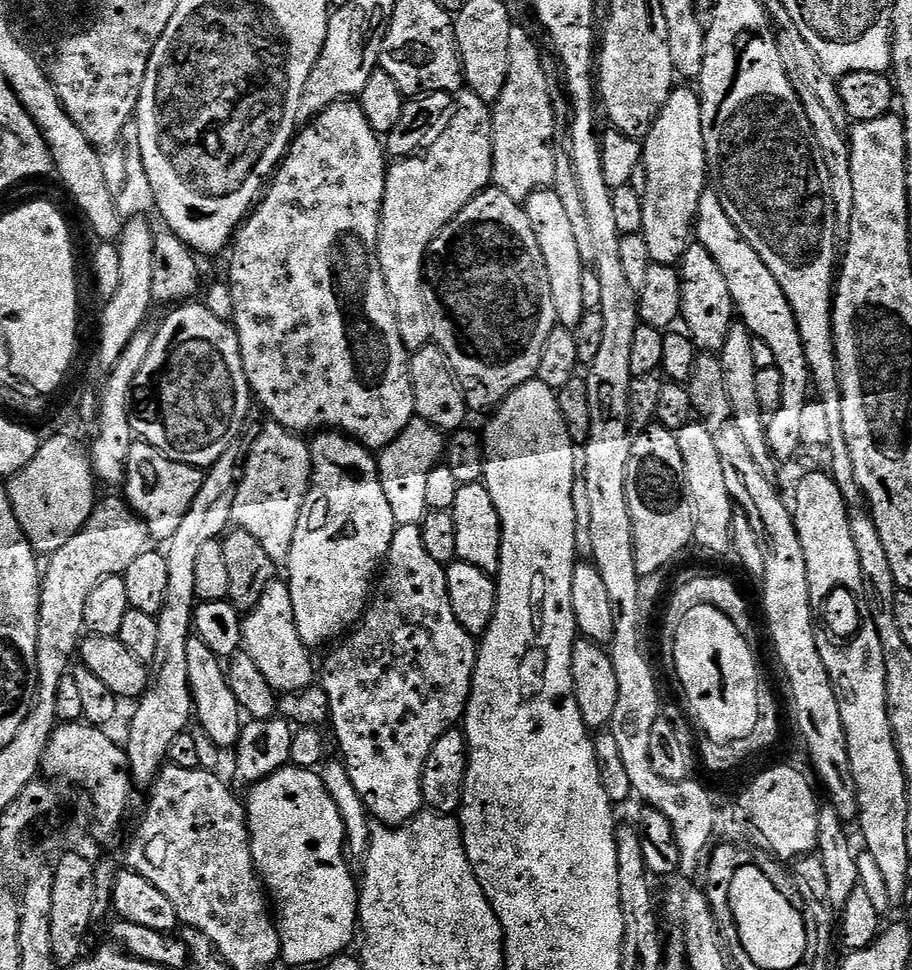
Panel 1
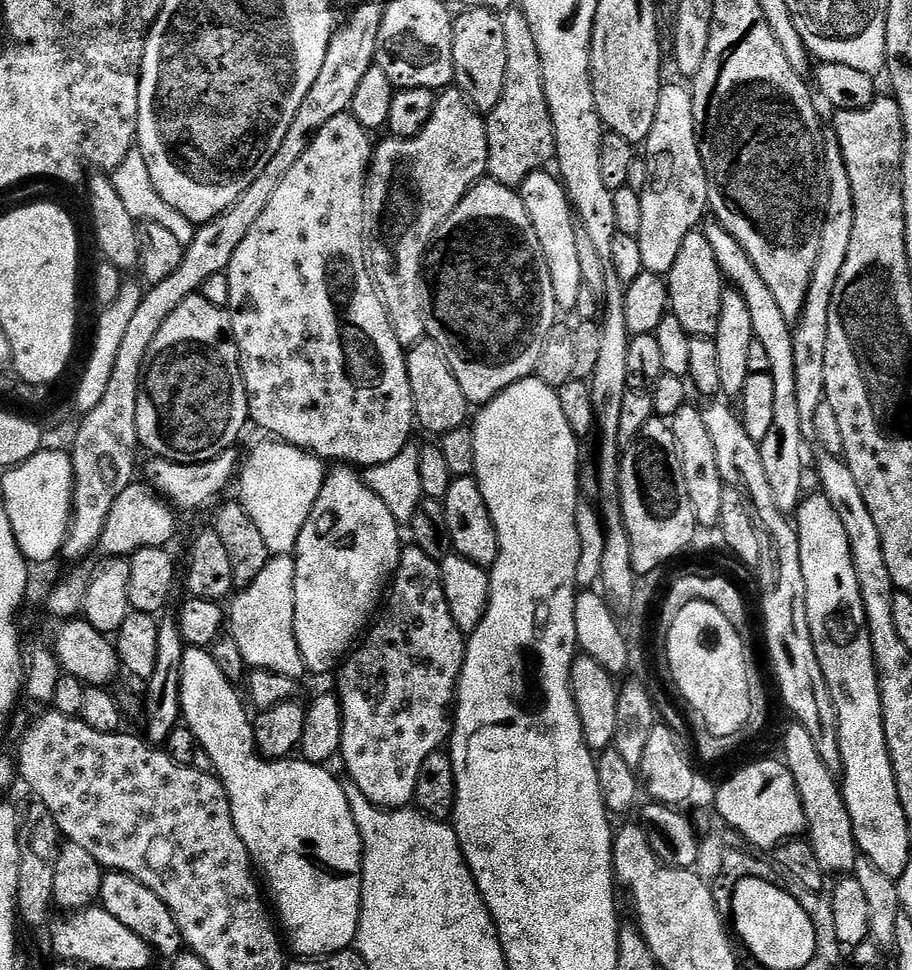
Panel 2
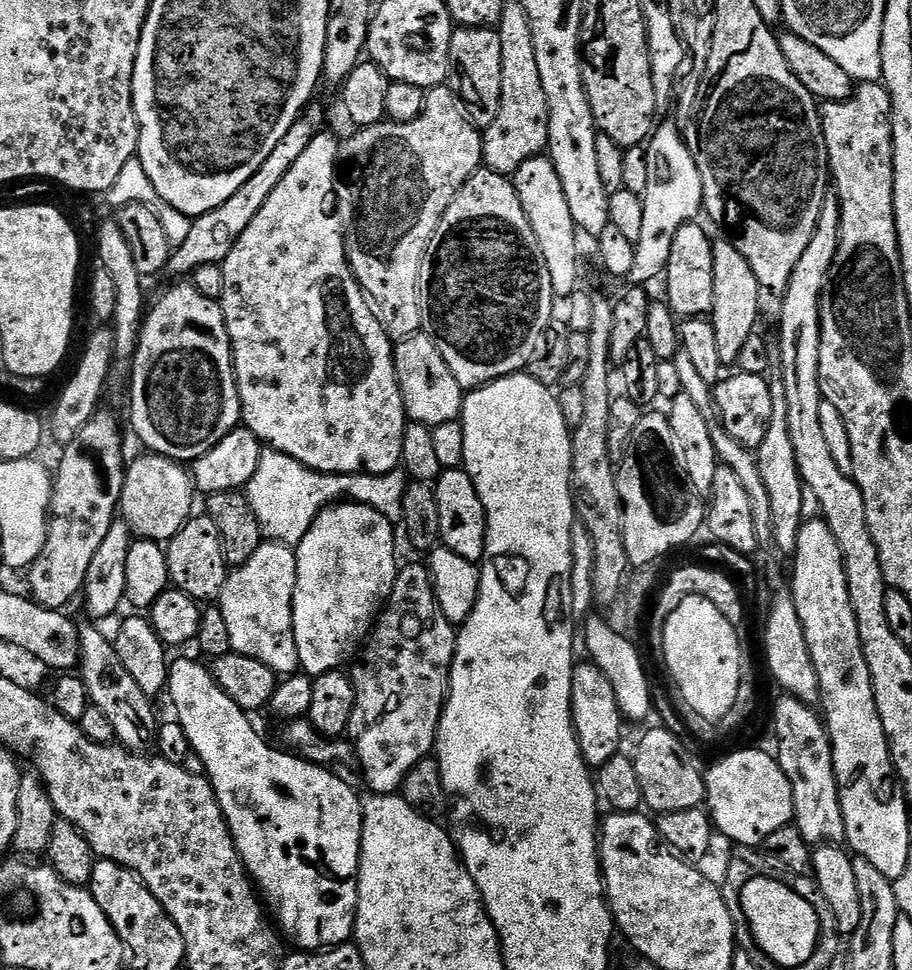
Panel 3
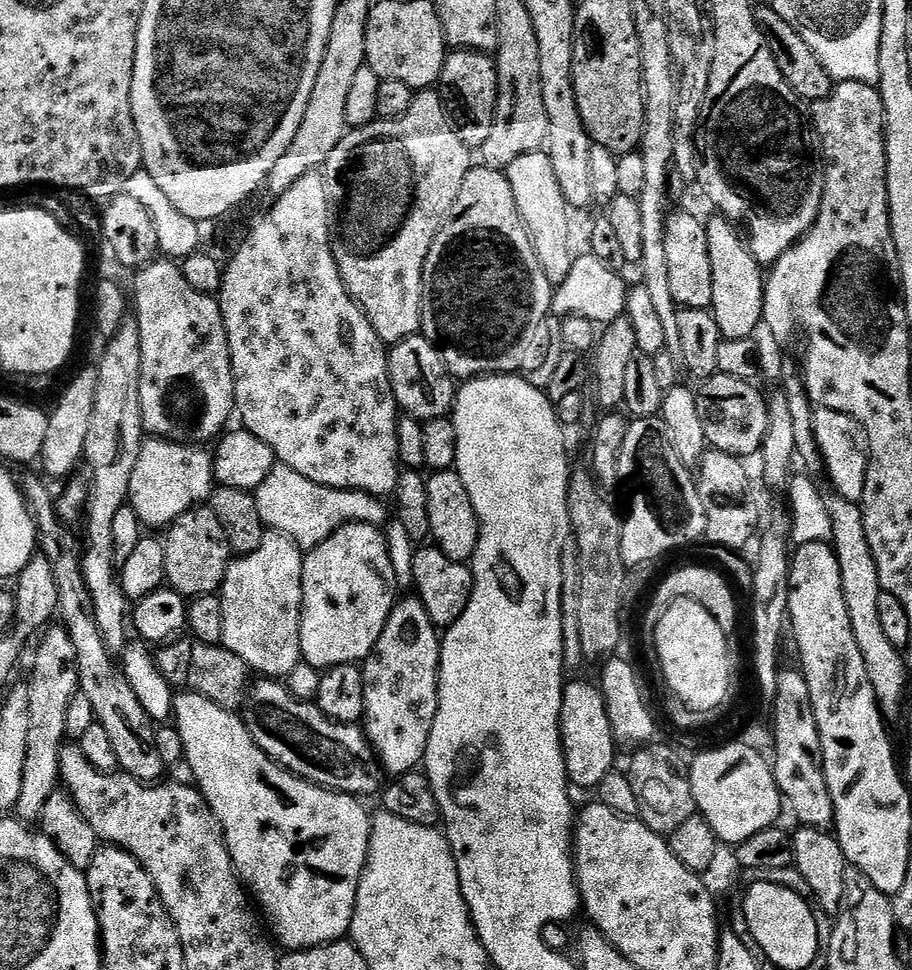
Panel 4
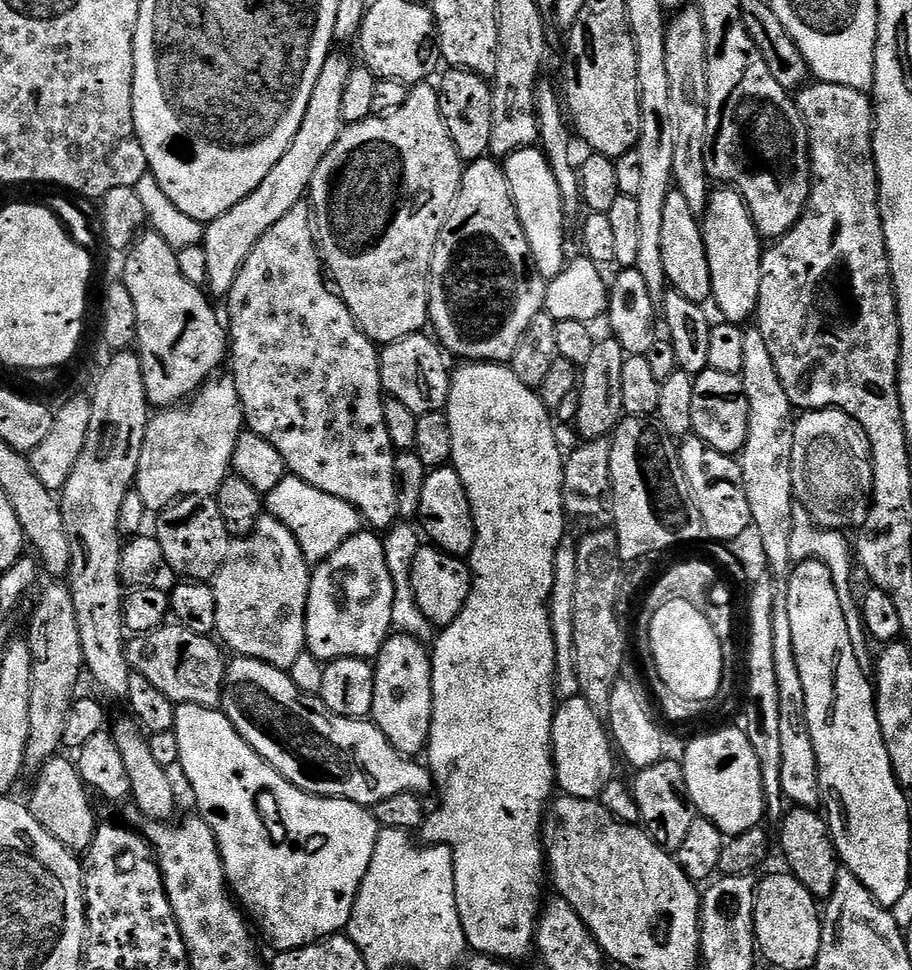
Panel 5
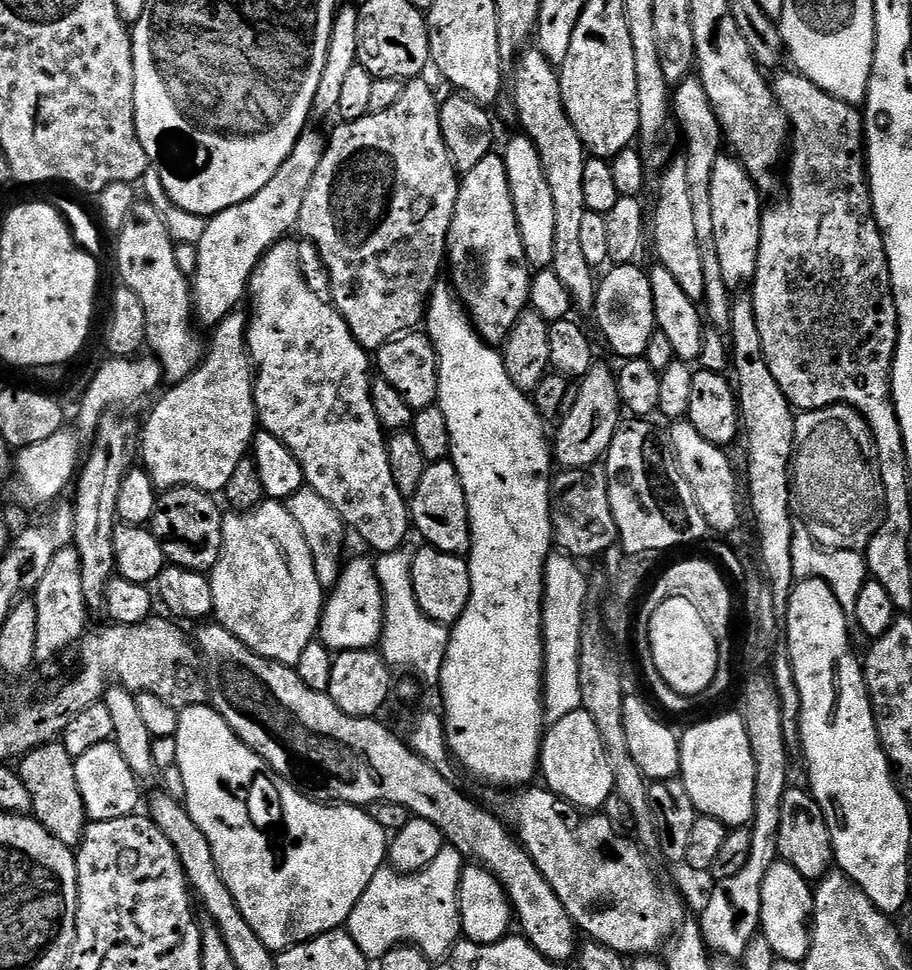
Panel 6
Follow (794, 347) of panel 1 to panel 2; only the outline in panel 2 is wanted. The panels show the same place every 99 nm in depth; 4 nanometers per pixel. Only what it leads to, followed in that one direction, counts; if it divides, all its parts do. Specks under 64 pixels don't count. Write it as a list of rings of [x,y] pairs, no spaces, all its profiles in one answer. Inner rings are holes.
[[[708,222],[703,225],[704,237],[714,249],[714,258],[718,258],[718,266],[722,270],[725,281],[735,291],[746,298],[746,306],[750,309],[750,322],[754,322],[756,340],[762,342],[766,355],[770,357],[770,372],[774,378],[774,426],[770,426],[770,434],[760,443],[762,466],[766,470],[766,479],[770,482],[770,491],[774,494],[774,503],[778,510],[785,514],[795,513],[800,507],[804,489],[804,444],[801,422],[798,418],[798,394],[794,394],[794,344],[792,342],[793,325],[778,310],[778,302],[770,294],[770,288],[762,282],[762,276],[750,262],[750,258],[742,246],[721,224]]]

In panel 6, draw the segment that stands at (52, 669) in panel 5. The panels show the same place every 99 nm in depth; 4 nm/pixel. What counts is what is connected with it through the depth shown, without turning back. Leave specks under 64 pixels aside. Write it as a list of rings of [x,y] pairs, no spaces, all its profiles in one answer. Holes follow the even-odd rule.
[[[75,547],[63,548],[54,554],[54,562],[46,569],[46,574],[36,583],[36,654],[37,657],[52,656],[63,648],[77,643],[86,632],[84,611],[86,605],[80,589],[80,570],[76,562]]]

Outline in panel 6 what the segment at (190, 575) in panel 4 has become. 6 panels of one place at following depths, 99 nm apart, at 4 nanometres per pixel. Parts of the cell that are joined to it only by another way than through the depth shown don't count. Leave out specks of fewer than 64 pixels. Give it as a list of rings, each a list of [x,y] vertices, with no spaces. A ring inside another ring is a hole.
[[[169,488],[157,495],[150,527],[169,565],[207,573],[218,562],[225,513],[212,500],[209,493],[197,488]]]

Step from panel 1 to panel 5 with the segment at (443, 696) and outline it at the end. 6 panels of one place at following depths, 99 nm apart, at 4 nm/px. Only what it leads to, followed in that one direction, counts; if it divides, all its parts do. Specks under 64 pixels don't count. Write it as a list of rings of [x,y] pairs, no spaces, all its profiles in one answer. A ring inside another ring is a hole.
[[[392,634],[374,657],[374,706],[371,721],[403,756],[419,757],[427,749],[432,725],[432,653],[421,637]]]

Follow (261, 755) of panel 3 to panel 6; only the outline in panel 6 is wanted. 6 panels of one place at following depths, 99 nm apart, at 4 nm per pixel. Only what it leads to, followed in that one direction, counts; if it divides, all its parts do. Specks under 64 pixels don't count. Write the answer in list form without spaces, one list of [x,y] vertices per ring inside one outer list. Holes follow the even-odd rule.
[[[207,703],[191,705],[178,712],[175,737],[178,746],[175,767],[180,768],[180,780],[184,783],[183,803],[190,818],[198,822],[198,830],[206,834],[206,842],[210,842],[210,850],[214,850],[218,874],[257,938],[273,954],[279,954],[316,936],[343,929],[374,874],[385,867],[389,833],[383,832],[363,807],[329,806],[303,796],[279,772],[269,768],[268,763],[240,739],[226,718]]]

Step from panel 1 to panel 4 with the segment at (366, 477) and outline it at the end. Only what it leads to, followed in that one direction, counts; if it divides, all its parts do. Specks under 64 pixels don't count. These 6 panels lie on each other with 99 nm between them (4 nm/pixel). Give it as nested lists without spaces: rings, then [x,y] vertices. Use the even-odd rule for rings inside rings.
[[[343,524],[326,542],[304,557],[304,608],[300,612],[300,654],[303,663],[321,670],[343,664],[359,665],[368,659],[398,599],[394,566],[387,552],[385,533],[374,524]]]

